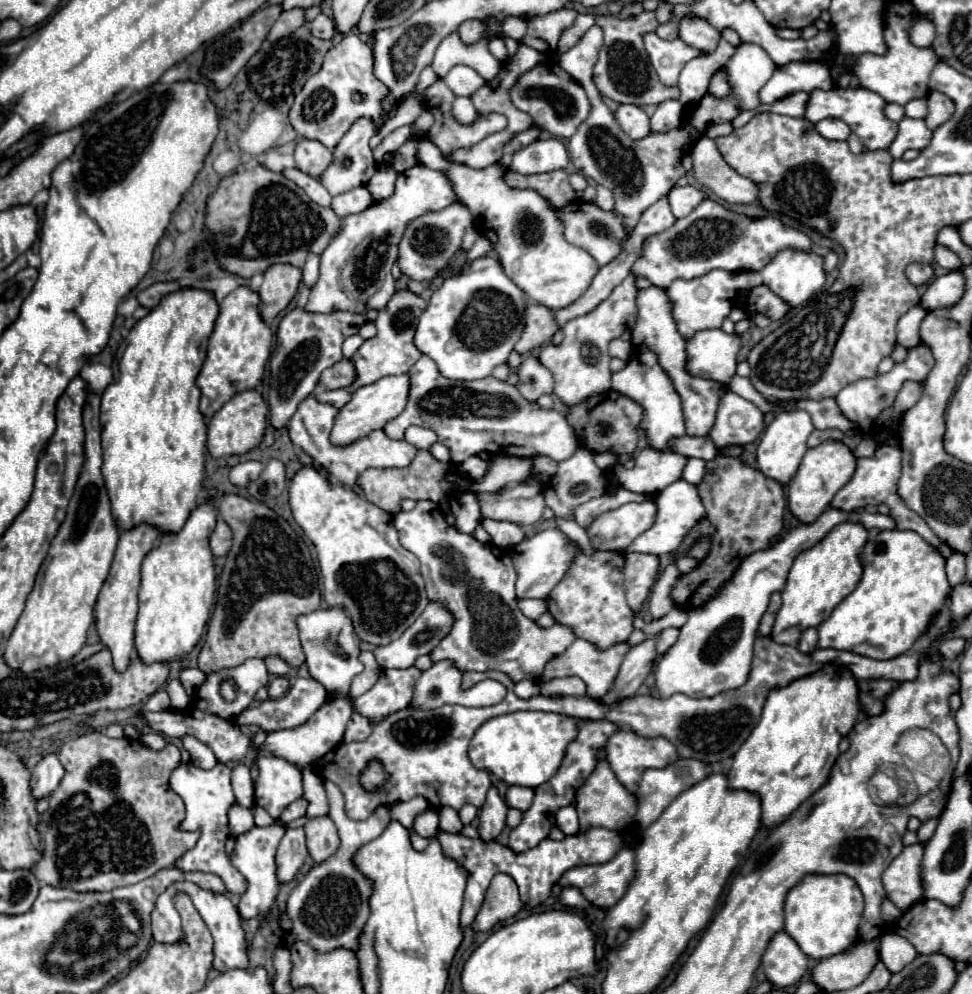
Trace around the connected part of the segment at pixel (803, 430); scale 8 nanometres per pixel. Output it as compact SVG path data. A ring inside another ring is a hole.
M792 410L792 412L778 412L774 416L774 420L770 422L770 426L766 428L766 432L762 434L762 440L758 444L758 468L764 476L780 482L782 486L788 484L792 480L792 476L796 474L808 446L806 440L810 436L810 432L814 430L810 414L804 410Z

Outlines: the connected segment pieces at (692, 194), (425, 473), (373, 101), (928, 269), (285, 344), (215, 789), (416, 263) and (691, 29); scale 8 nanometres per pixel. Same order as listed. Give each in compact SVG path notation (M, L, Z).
M684 186L684 188L672 188L668 194L670 200L670 210L676 218L684 218L688 216L702 200L704 200L704 192L700 192L694 186Z
M418 450L416 458L408 466L404 466L404 468L368 468L360 474L356 484L360 486L360 490L368 502L380 506L382 510L386 510L390 514L398 514L400 500L404 500L404 498L432 500L438 504L446 502L454 488L454 484L450 484L446 480L446 476L448 476L448 464L434 460L426 450Z
M346 34L334 48L328 50L322 68L312 74L300 94L296 94L296 100L290 108L290 124L302 136L320 140L328 150L334 150L340 138L358 118L368 118L374 128L390 120L384 118L382 106L386 92L388 88L374 76L372 50L356 34Z
M908 264L906 266L906 276L914 286L926 284L932 278L932 266L930 264Z
M300 306L290 310L276 332L276 348L270 358L270 374L272 386L268 394L270 404L270 422L274 428L282 428L288 424L290 416L296 412L298 404L312 394L318 384L322 370L330 368L332 364L340 362L342 356L342 342L360 330L362 324L374 322L378 310L364 310L364 312L342 312L332 310L330 314L314 314Z
M182 762L170 776L168 788L176 792L186 804L186 820L180 824L182 830L198 830L200 838L192 850L188 850L182 858L174 862L176 868L184 872L212 872L220 876L226 884L228 892L244 894L246 878L230 864L224 844L228 840L228 810L234 804L234 792L230 788L230 768L226 764L216 764L212 770L204 770L194 766L192 762Z
M454 202L452 206L446 206L444 210L422 214L420 218L408 222L404 238L400 240L400 246L398 246L398 258L396 258L396 264L402 270L402 274L418 282L434 278L440 272L440 268L444 268L448 260L460 250L464 230L470 224L472 224L472 214L462 202Z
M684 18L680 22L680 38L698 50L704 50L704 54L710 54L718 46L720 32L714 30L706 20Z

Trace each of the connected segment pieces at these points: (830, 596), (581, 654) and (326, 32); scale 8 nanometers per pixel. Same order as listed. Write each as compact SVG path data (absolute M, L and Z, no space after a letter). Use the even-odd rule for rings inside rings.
M842 522L814 548L798 554L794 560L786 586L782 590L782 608L776 614L770 638L778 644L798 646L802 630L808 626L820 626L830 612L856 588L860 582L860 550L866 544L868 530L862 524Z
M578 638L578 640L572 642L572 646L568 646L568 650L564 650L564 654L560 654L552 662L548 662L548 666L544 668L544 672L540 676L540 682L548 682L552 678L578 676L586 684L586 696L600 700L612 688L612 682L614 682L614 678L618 674L618 668L620 668L620 664L622 664L628 650L630 650L630 646L626 642L616 644L616 646L608 648L608 650L598 650L594 644Z
M318 14L318 16L312 20L312 24L310 24L310 32L312 32L316 38L330 40L332 34L336 32L336 28L334 28L332 18L328 18L326 14Z

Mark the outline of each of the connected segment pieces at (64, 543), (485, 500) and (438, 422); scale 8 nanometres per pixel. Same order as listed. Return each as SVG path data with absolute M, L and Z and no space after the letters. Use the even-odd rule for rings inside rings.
M88 392L82 420L84 420L84 468L76 482L74 494L68 504L66 520L62 522L58 534L52 538L48 554L38 570L36 584L28 594L24 612L18 618L18 624L4 648L4 662L12 670L24 674L34 670L52 668L60 662L74 658L86 642L86 632L94 622L94 604L96 596L108 576L116 542L118 528L110 514L110 500L104 488L104 478L100 472L102 466L102 448L100 448L100 396Z
M540 484L506 486L500 492L476 494L484 518L508 520L516 524L534 524L544 512L544 492Z
M422 356L408 376L410 394L406 408L384 426L384 432L394 440L404 438L404 430L412 424L430 428L436 432L438 442L450 450L454 464L462 464L468 456L480 452L528 458L550 456L552 460L562 462L580 446L580 438L576 438L576 432L562 412L542 410L538 404L526 402L516 386L496 380L494 376L472 382L448 380L428 356Z

